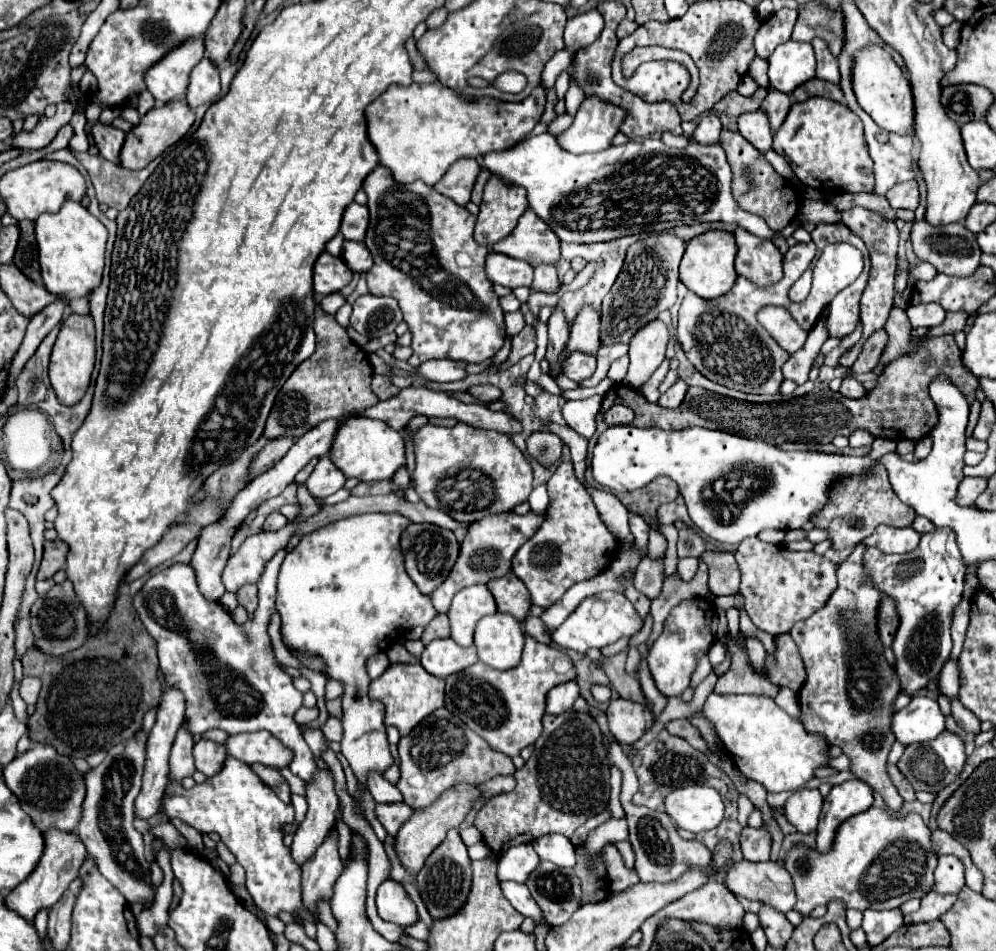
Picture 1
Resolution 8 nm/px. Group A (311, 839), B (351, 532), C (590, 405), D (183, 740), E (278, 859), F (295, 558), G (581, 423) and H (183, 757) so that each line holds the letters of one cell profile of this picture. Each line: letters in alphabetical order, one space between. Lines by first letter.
A
B F
C G
D H
E

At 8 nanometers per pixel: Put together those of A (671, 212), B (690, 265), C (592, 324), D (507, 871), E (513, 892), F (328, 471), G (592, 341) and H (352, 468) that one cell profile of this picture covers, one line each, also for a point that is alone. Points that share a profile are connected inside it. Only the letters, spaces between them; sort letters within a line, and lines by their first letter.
A
B
C G
D
E
F
H

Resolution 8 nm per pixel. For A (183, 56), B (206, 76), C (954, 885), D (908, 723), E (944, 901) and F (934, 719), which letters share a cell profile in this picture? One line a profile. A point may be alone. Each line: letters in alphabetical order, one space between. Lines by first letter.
A
B
C
D F
E

